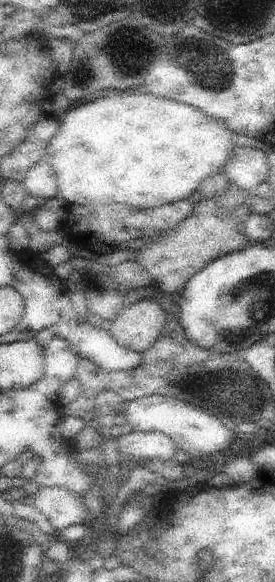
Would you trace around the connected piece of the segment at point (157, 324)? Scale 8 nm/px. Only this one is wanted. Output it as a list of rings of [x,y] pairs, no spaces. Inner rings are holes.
[[[140,299],[120,310],[110,331],[121,346],[144,353],[157,342],[167,319],[167,311],[155,299]]]

